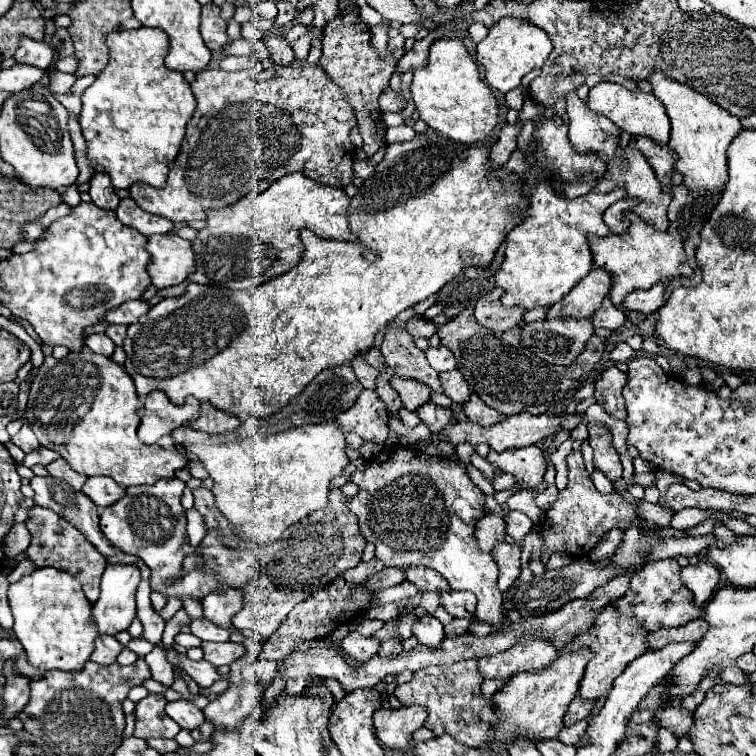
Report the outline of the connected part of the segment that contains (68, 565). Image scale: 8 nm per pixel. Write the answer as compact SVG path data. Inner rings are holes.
M38 505L30 509L30 517L26 521L26 527L32 533L30 547L26 549L28 559L32 559L36 563L36 567L56 567L56 569L76 575L82 583L86 599L90 603L94 603L98 599L100 577L106 567L106 561L96 551L96 547L74 525L68 525L68 521L64 521L64 517L60 517L58 513L50 511L50 509L38 507Z

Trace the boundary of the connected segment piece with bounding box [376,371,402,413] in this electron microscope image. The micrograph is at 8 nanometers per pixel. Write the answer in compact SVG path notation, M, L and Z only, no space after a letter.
M390 371L380 373L378 379L376 379L376 393L378 393L380 401L384 401L388 413L396 413L396 411L402 409L402 403L400 403L398 393L390 387L390 379L392 379L392 373Z

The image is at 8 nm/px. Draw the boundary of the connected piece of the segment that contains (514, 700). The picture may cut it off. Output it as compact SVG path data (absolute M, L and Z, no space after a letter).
M580 647L576 651L562 651L548 667L532 671L532 673L524 671L508 679L502 685L502 689L496 691L492 697L500 709L500 723L498 723L494 741L490 741L486 747L500 755L506 755L508 747L504 743L510 743L510 737L516 737L518 733L534 741L556 739L560 729L564 727L562 717L568 711L568 705L578 695L578 687L590 657L592 657L592 651L588 647Z

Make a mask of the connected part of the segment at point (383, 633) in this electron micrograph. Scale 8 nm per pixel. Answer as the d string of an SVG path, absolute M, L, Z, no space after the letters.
M394 621L386 623L386 625L384 625L380 631L376 631L372 637L376 637L376 641L380 641L380 643L384 643L384 641L388 641L388 639L392 639L392 637L398 637Z

